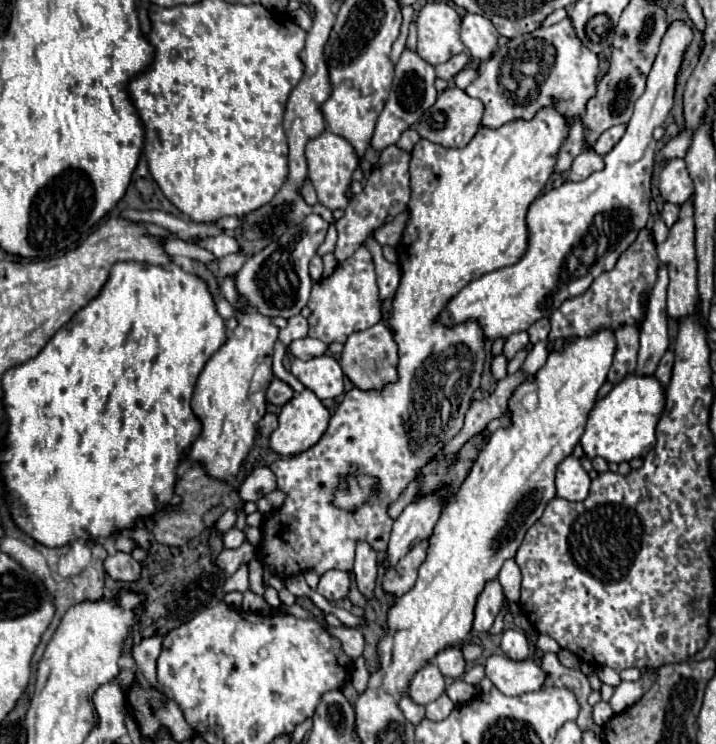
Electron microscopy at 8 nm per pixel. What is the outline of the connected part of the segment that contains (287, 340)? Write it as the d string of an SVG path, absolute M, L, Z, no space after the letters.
M301 314L289 318L289 320L287 320L287 326L279 330L279 340L281 340L285 346L289 346L293 340L305 338L305 336L307 336L307 320L305 320Z

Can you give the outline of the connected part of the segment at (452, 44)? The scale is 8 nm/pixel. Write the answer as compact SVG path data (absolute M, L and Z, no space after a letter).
M427 2L417 16L417 54L437 66L465 50L459 38L461 16L447 2Z

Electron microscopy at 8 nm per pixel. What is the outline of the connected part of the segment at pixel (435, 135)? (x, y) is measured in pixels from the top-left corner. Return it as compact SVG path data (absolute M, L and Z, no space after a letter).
M453 86L437 96L437 102L433 104L433 108L429 108L429 112L425 112L425 116L421 116L421 120L415 124L415 130L419 132L421 138L441 144L445 148L455 148L455 140L457 140L457 148L463 148L479 130L481 118L483 118L481 100L471 98L465 90Z

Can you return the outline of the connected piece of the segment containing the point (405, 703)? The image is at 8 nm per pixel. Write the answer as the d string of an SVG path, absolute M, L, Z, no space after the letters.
M401 696L399 708L401 708L401 712L405 714L405 718L407 718L413 726L417 726L417 724L425 718L425 708L419 706L419 704L413 704L413 700L409 700L409 696Z

